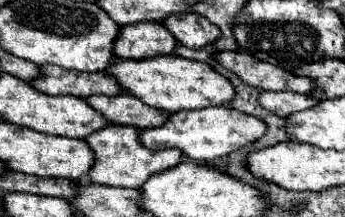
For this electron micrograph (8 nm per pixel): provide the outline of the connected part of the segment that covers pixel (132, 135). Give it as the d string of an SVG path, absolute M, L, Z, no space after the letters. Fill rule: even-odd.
M109 124L105 130L93 132L85 138L95 152L95 166L89 170L89 178L93 184L103 186L121 186L121 188L141 188L151 174L161 174L163 170L169 170L171 166L177 166L181 162L179 150L149 150L141 144L139 128L133 126L119 126Z

